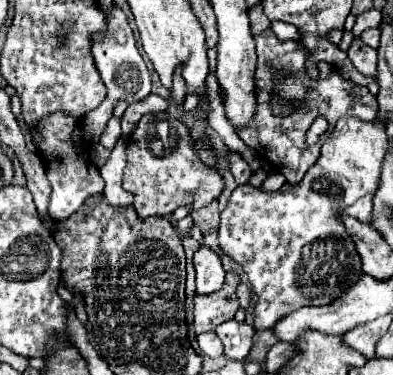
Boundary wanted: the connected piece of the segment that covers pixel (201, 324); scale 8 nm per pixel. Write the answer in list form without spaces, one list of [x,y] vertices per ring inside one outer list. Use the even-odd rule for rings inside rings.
[[[228,272],[226,274],[226,284],[222,286],[220,292],[214,292],[210,296],[198,296],[194,298],[194,326],[196,334],[214,330],[226,320],[232,320],[236,310],[240,308],[238,298],[236,298],[236,286],[240,284],[238,274]]]

